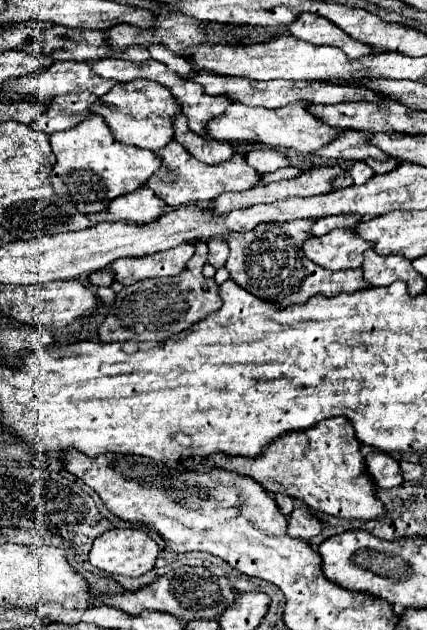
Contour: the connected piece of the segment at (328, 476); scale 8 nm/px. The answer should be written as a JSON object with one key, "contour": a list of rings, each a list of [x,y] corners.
{"contour":[[[344,416],[326,418],[302,432],[288,432],[276,438],[256,458],[212,454],[214,466],[232,470],[236,474],[254,478],[268,492],[282,492],[290,498],[302,500],[308,508],[320,510],[336,518],[360,518],[372,520],[384,514],[384,506],[376,498],[374,482],[366,474],[364,458],[360,454],[360,442],[354,436],[352,424]]]}

